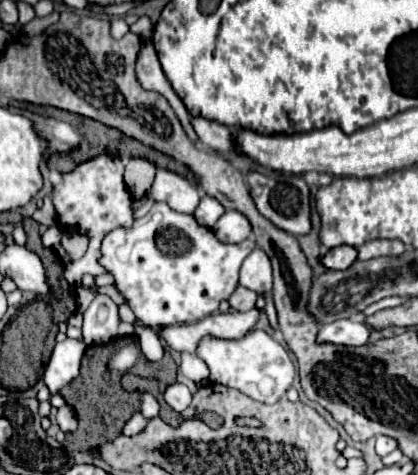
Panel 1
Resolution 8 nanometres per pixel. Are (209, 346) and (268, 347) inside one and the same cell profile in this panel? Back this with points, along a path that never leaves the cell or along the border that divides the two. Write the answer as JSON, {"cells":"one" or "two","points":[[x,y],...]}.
{"cells":"one","points":[[242,363]]}

